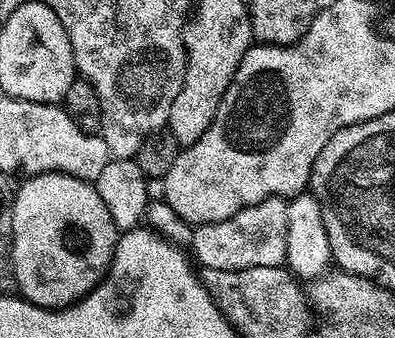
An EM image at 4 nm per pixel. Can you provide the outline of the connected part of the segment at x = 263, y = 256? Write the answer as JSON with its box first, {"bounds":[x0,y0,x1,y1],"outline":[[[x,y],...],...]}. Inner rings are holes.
{"bounds":[191,198,287,270],"outline":[[[283,198],[259,200],[227,220],[203,224],[192,231],[191,254],[204,268],[242,270],[243,268],[271,268],[286,265],[287,208]]]}

